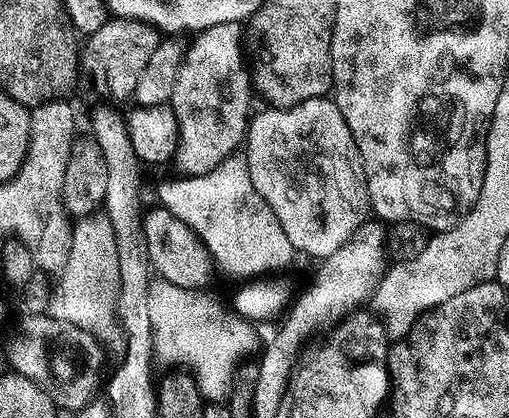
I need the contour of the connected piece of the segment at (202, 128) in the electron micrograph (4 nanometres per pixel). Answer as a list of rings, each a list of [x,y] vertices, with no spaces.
[[[223,23],[214,25],[199,32],[193,43],[187,44],[184,59],[176,74],[172,86],[170,106],[178,117],[180,143],[176,147],[174,167],[181,176],[204,175],[214,169],[223,159],[237,154],[236,147],[245,142],[246,132],[250,122],[248,107],[254,102],[254,84],[249,60],[246,58],[246,35],[241,24]]]

